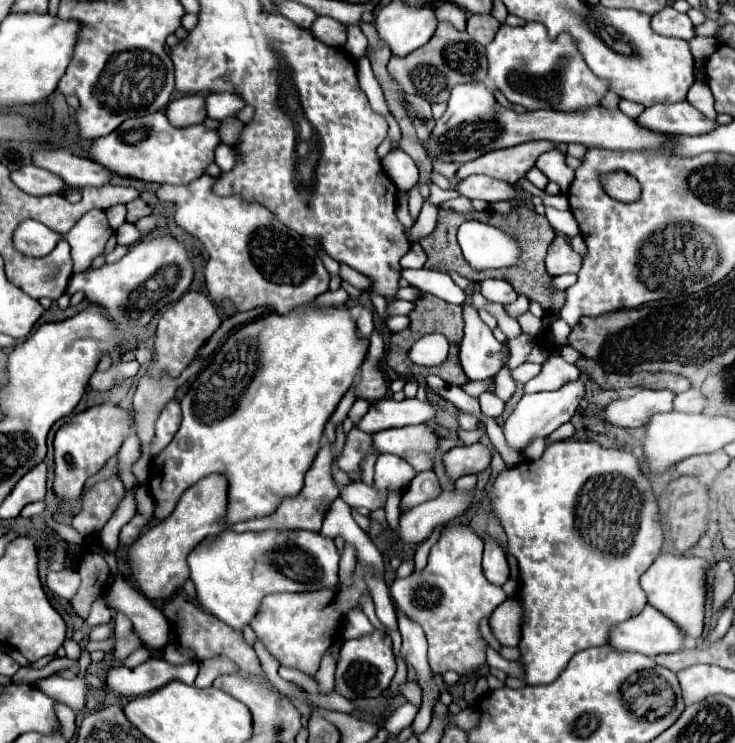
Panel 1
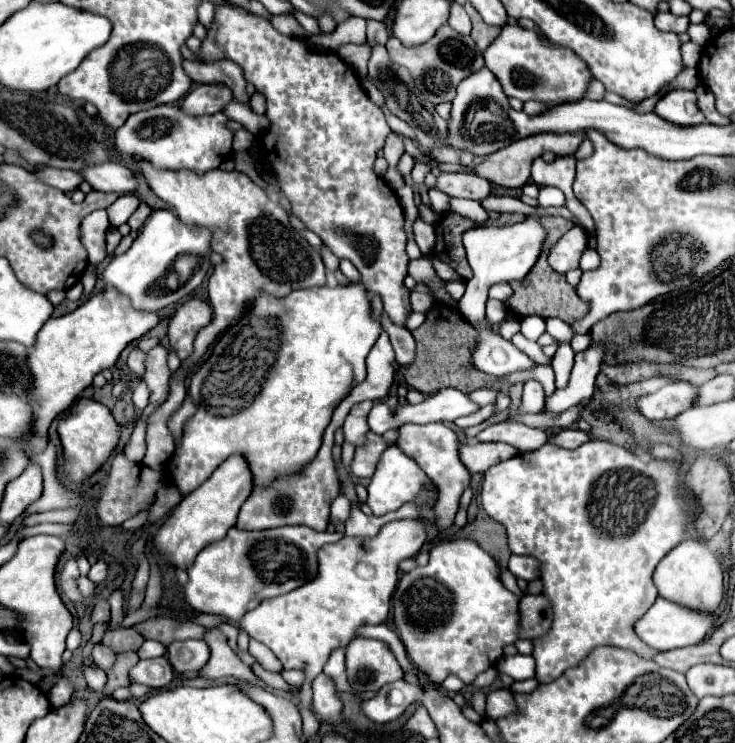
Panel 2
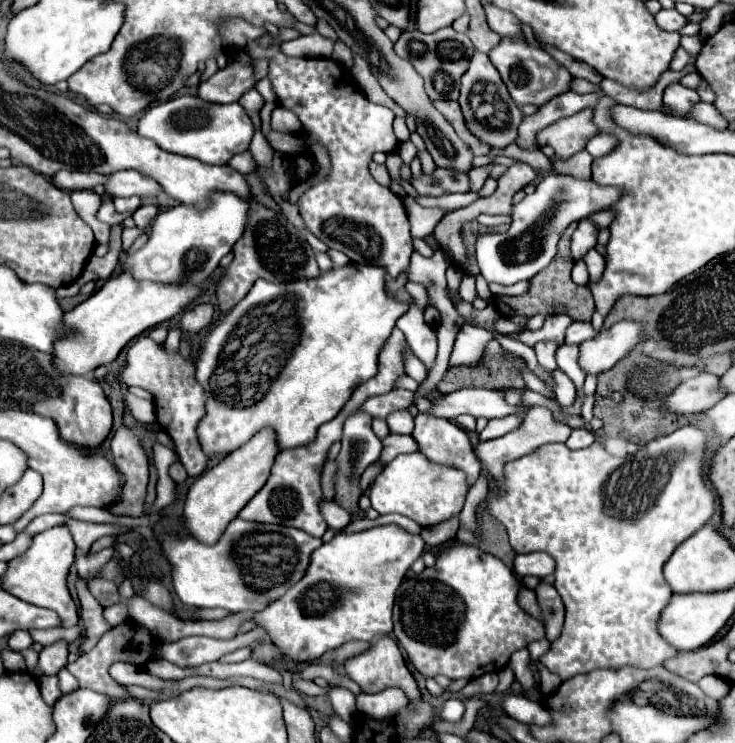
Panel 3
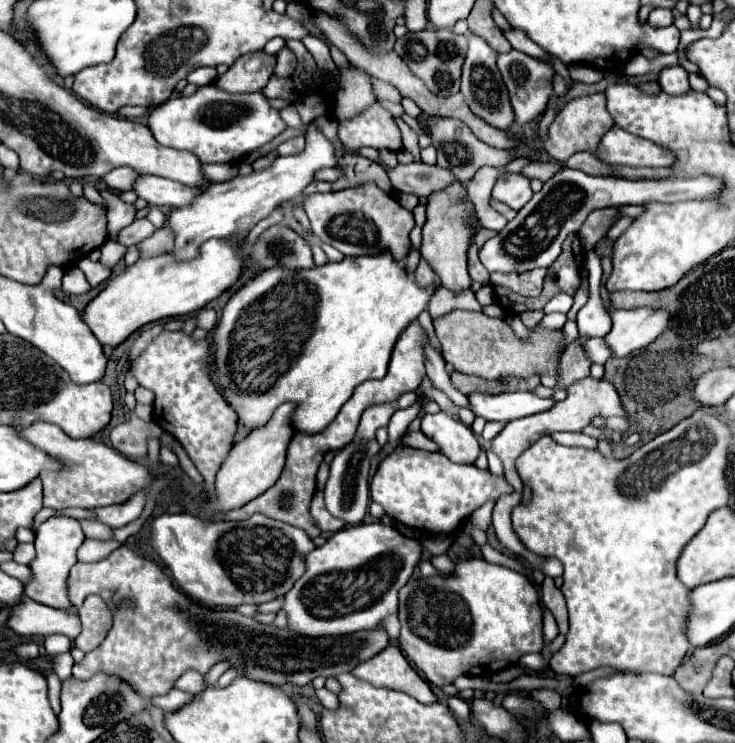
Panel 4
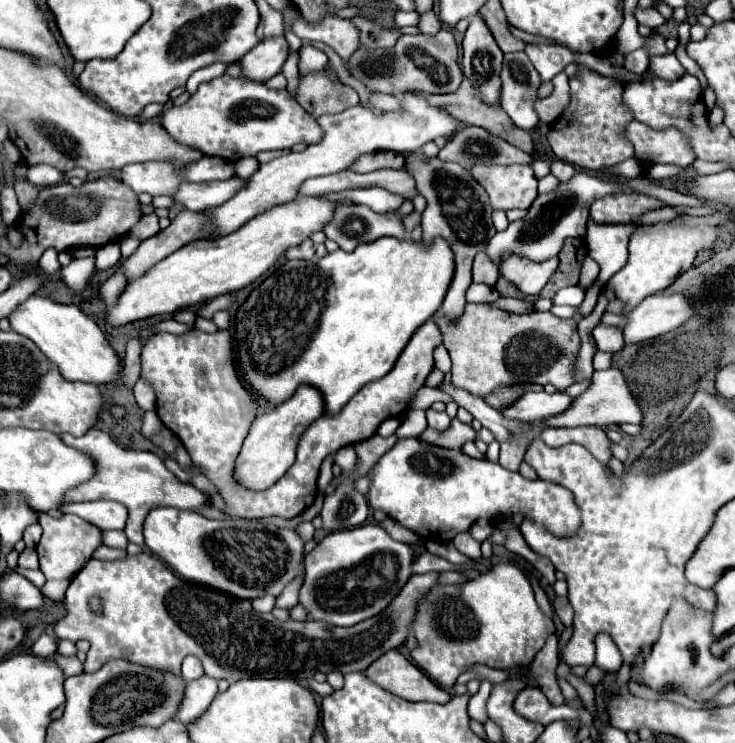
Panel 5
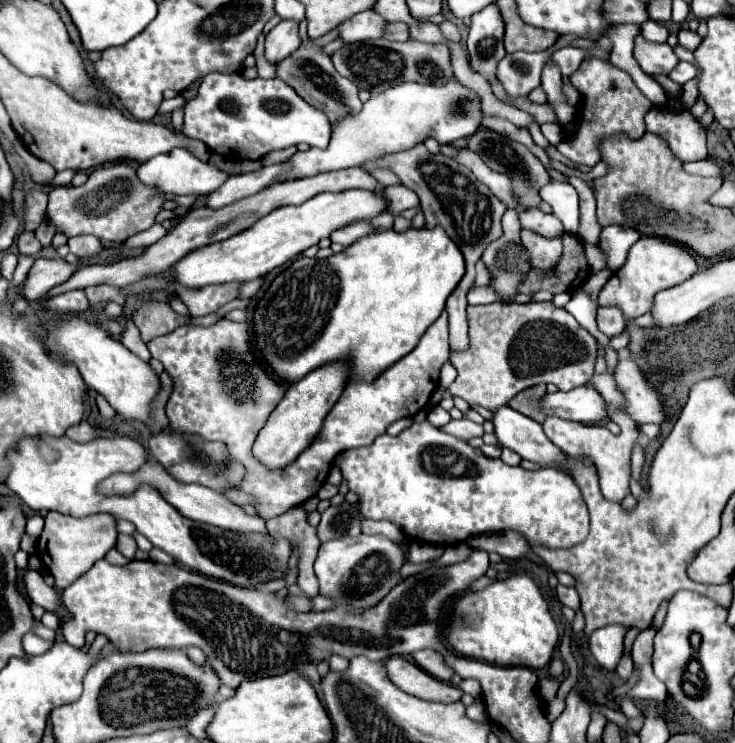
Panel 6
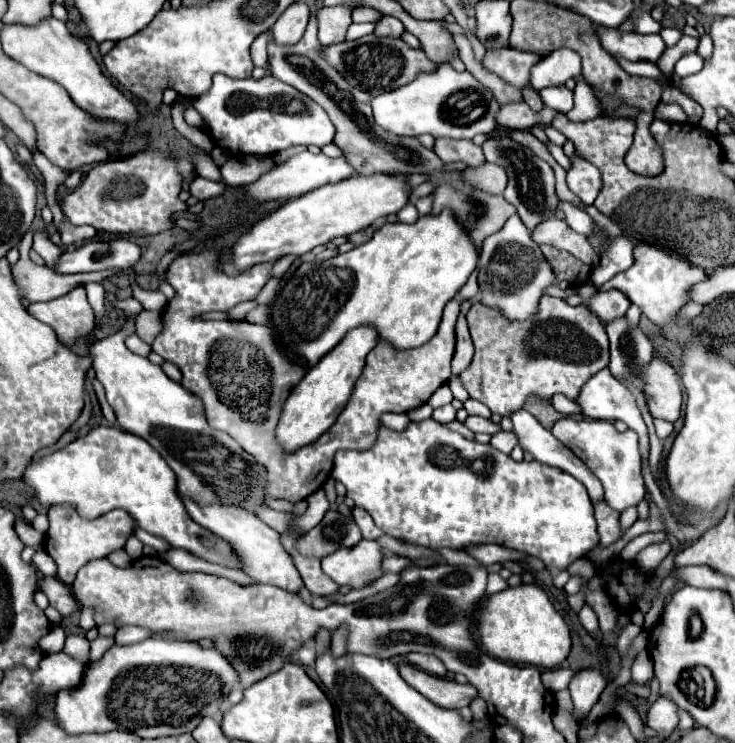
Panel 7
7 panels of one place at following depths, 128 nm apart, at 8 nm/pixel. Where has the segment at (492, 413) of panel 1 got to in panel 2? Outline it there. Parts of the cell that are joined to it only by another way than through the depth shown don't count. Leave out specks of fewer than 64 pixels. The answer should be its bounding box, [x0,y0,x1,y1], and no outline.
[454,404,494,428]

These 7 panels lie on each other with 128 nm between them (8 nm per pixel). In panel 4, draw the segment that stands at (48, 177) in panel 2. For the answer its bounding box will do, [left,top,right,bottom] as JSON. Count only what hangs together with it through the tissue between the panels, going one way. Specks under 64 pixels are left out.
[102,166,140,192]

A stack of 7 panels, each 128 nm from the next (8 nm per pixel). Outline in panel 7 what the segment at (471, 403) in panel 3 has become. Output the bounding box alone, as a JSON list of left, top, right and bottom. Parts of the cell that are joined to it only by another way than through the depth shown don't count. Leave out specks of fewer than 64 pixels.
[576,368,650,464]

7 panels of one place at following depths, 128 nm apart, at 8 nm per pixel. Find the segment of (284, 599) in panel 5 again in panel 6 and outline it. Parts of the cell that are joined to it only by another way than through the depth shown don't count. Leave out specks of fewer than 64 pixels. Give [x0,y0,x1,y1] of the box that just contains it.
[266,506,320,596]

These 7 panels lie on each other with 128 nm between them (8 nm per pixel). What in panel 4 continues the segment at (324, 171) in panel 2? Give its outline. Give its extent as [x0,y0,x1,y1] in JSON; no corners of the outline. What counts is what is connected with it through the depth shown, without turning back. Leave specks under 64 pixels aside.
[304,104,470,408]

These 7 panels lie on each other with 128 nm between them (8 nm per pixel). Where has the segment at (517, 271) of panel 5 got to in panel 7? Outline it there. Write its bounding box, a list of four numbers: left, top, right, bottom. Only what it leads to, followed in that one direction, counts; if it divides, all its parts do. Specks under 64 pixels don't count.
[532,218,600,268]

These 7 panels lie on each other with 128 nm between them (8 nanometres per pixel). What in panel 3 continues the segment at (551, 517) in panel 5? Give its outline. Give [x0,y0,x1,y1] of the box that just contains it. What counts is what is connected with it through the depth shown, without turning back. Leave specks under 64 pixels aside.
[370,452,470,528]

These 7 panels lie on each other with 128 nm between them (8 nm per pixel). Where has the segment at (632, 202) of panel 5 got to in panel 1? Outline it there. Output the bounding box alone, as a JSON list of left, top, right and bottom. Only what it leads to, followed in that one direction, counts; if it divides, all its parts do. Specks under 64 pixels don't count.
[546,234,582,276]

